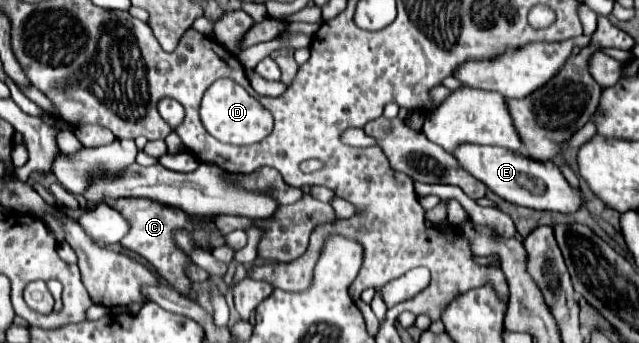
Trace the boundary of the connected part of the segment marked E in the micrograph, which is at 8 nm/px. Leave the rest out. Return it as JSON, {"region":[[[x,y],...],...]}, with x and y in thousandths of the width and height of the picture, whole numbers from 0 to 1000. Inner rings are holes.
{"region":[[[721,420],[709,455],[718,466],[718,484],[731,496],[740,519],[756,531],[768,560],[784,571],[793,589],[828,601],[837,612],[862,612],[862,618],[900,618],[903,601],[912,595],[909,560],[897,554],[875,490],[859,472],[831,466],[812,443],[778,431],[778,426],[746,426],[746,420]]]}

